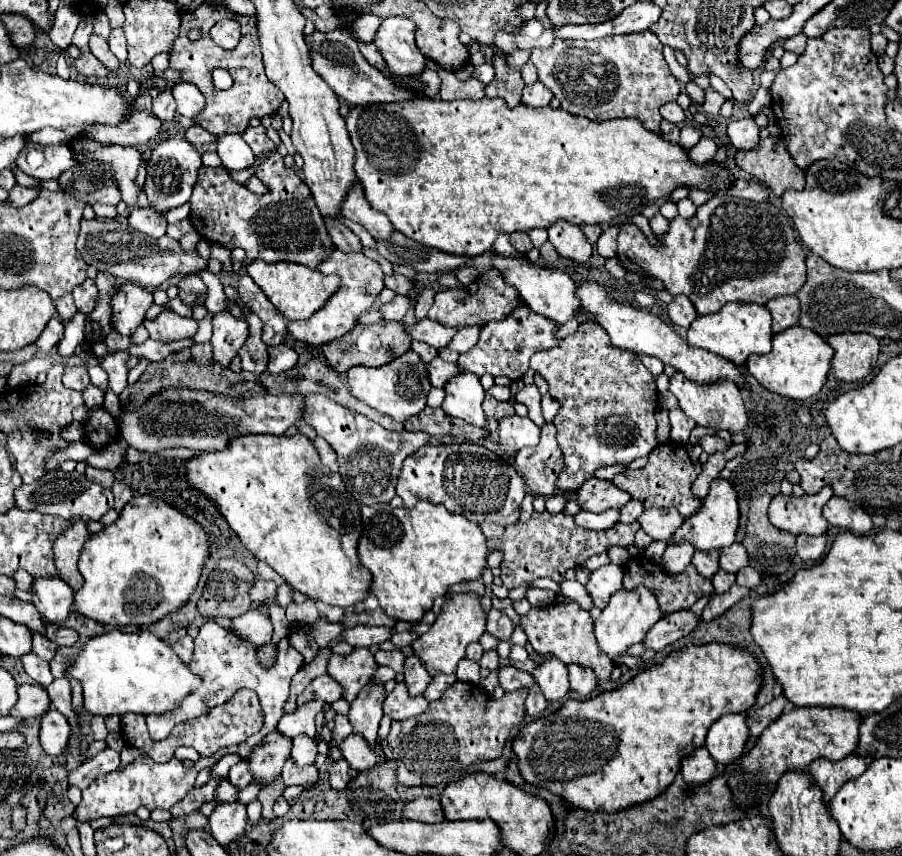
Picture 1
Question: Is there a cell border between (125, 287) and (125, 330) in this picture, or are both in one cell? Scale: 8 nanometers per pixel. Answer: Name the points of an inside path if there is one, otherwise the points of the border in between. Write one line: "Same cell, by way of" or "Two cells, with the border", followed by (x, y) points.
Same cell, by way of (131, 296)

